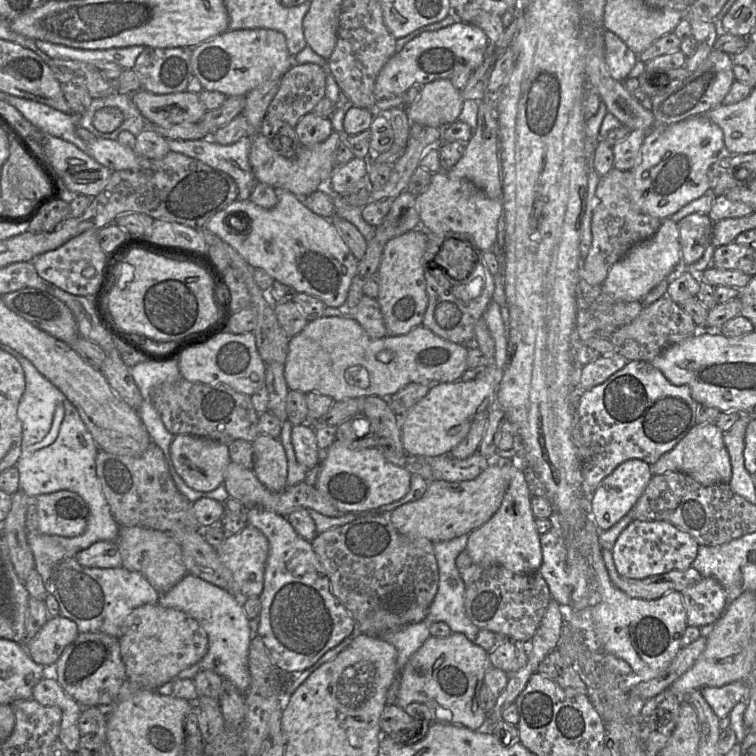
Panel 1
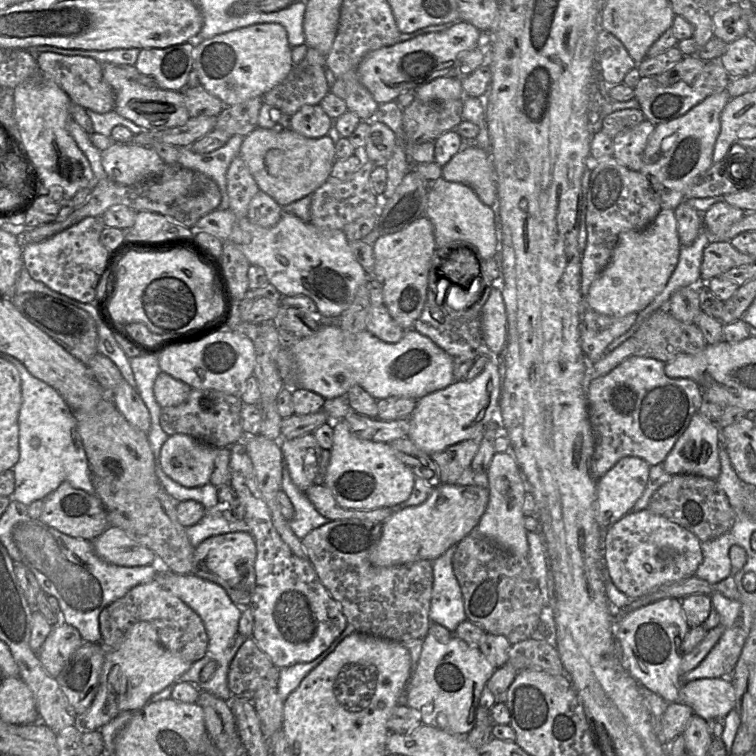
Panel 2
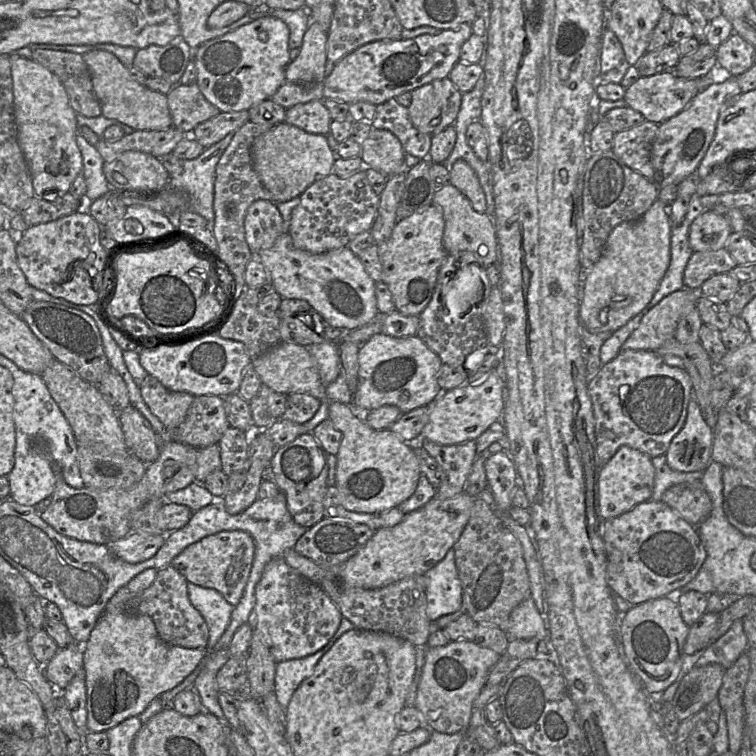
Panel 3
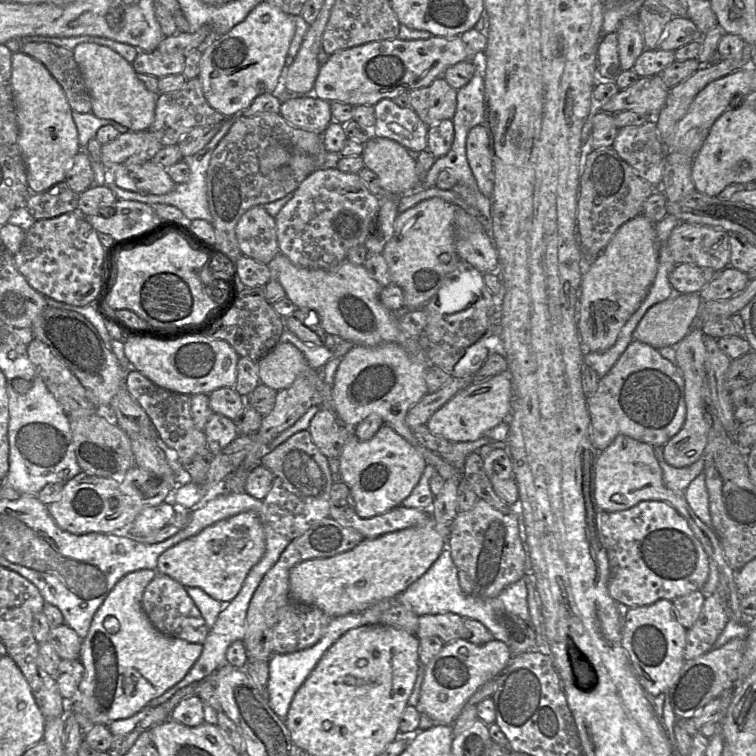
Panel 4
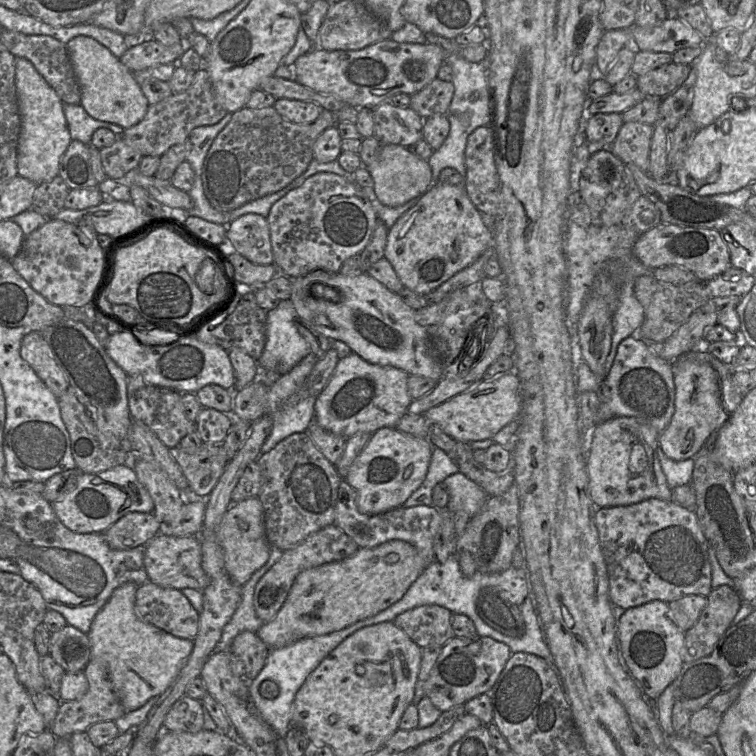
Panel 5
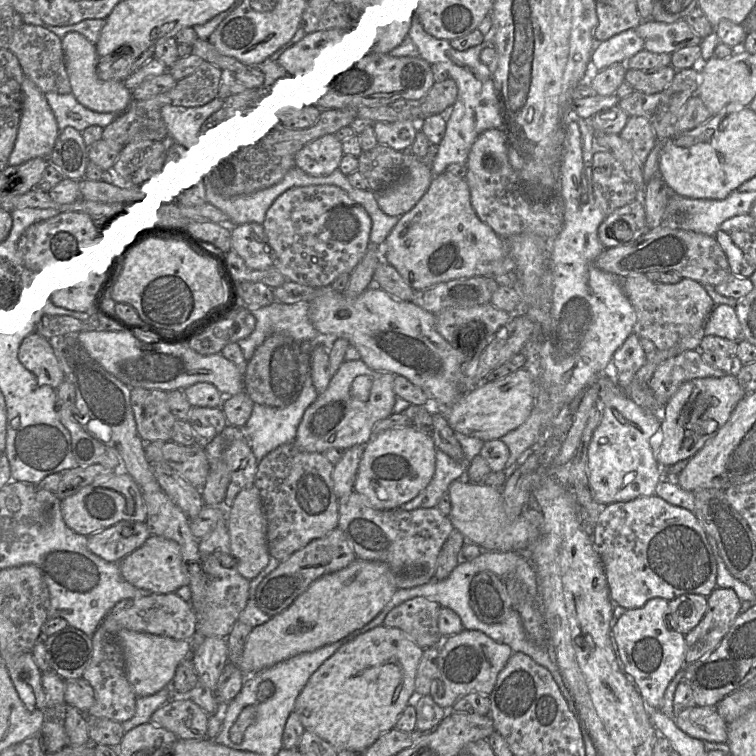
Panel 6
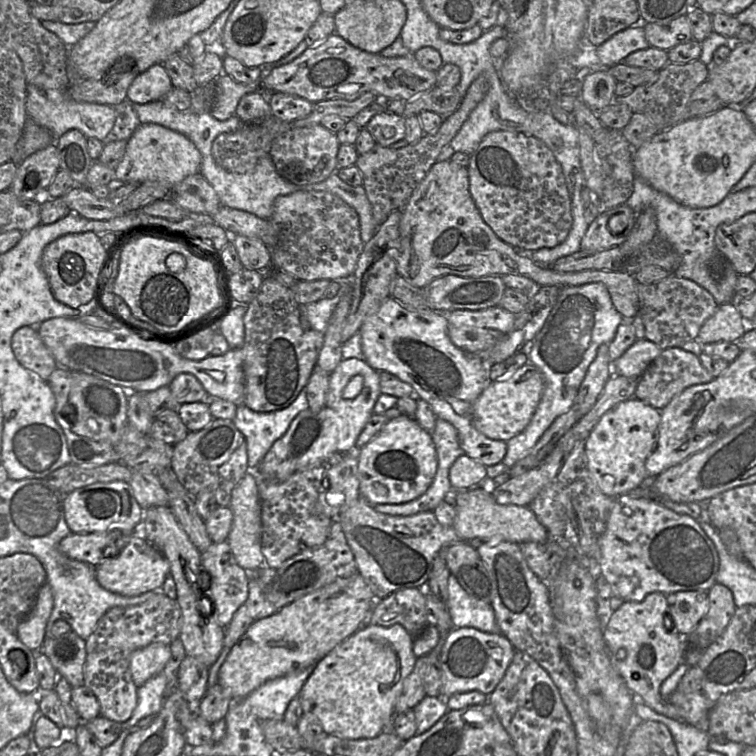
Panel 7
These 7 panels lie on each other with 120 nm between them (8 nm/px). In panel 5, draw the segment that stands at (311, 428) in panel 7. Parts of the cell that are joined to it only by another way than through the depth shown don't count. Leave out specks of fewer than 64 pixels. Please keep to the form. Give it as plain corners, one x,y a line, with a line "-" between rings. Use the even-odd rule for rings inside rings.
352,352
338,361
332,377
316,398
314,418
319,426
345,440
361,432
373,434
383,427
396,428
412,402
407,389
408,377
409,374
399,368
369,363

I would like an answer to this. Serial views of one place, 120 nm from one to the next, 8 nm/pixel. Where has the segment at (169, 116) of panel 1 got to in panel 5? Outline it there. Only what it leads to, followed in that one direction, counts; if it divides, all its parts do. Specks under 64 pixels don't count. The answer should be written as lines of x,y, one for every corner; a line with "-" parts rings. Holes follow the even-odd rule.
79,35
66,44
68,56
80,88
80,105
94,119
127,129
139,123
147,113
149,102
141,86
120,59
92,37

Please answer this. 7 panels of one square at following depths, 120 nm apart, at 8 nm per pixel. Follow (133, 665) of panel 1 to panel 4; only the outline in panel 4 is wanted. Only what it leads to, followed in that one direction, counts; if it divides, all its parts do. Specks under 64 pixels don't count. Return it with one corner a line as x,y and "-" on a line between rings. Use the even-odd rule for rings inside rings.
156,572
142,596
142,607
150,622
161,633
191,643
203,644
209,628
185,586
168,575

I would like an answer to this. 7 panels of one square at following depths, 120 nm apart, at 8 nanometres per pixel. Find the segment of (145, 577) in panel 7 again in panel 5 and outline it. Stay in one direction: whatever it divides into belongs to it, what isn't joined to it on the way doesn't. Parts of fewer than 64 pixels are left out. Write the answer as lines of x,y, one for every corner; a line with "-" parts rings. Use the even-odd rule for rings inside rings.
157,534
145,545
144,568
149,581
165,588
183,590
193,588
203,591
209,584
208,575
202,568
200,536
169,536

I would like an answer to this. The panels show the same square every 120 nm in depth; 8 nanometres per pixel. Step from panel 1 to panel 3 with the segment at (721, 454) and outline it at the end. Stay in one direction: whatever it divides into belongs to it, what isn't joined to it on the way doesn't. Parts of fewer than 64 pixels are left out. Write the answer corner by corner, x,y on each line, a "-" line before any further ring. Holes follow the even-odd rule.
692,397
685,423
665,453
667,465
679,472
704,472
712,461
713,439
714,429
705,422
699,404

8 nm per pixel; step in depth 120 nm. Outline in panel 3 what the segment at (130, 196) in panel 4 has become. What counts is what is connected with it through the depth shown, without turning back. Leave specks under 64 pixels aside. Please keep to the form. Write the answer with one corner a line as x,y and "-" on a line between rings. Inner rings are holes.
230,132
222,140
205,148
198,157
183,160
182,173
171,176
167,184
167,186
185,190
190,195
188,210
203,216
210,228
214,222
215,169
233,135
234,132

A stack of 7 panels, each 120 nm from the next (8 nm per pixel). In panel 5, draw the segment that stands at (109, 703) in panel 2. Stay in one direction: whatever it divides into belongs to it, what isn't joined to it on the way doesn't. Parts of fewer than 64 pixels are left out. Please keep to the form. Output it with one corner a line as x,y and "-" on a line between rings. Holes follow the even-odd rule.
126,582
116,588
94,617
87,634
91,659
100,659
105,665
113,691
126,712
139,709
151,698
161,696
193,650
193,640
173,636
135,615
138,587
134,582

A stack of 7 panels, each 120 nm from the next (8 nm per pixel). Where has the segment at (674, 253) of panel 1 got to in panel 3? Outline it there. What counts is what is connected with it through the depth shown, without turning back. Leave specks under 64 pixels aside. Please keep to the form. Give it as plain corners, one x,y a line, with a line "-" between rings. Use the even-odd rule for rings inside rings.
656,200
634,221
618,224
610,232
603,253
586,276
579,320
590,332
615,332
651,301
671,260
672,223
667,206

